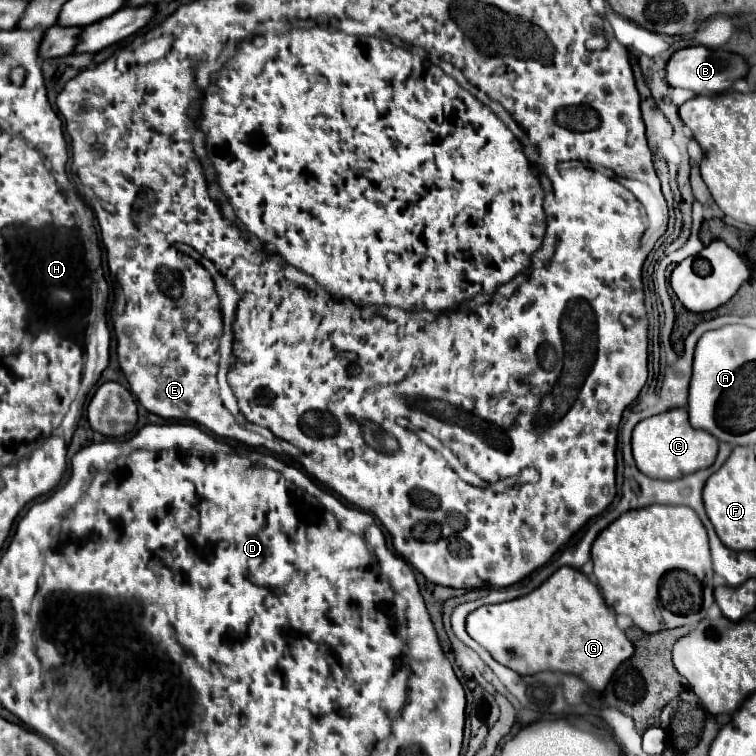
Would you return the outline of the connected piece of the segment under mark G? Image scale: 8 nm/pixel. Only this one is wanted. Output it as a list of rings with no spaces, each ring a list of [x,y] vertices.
[[[560,567],[540,587],[536,587],[532,593],[528,593],[524,597],[496,603],[496,605],[478,607],[476,611],[472,611],[468,615],[466,631],[498,663],[514,669],[518,675],[534,675],[540,671],[572,673],[572,675],[578,675],[580,679],[584,679],[596,691],[602,691],[608,685],[612,673],[618,669],[618,665],[634,653],[630,639],[616,625],[616,615],[604,603],[598,587],[584,573],[580,573],[574,567]]]

